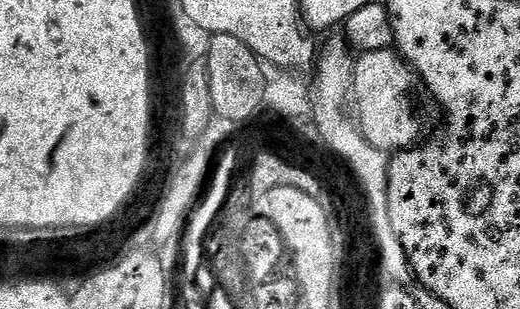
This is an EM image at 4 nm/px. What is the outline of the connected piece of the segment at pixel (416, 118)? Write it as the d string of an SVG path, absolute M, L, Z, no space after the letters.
M396 49L361 54L353 64L351 106L357 127L375 148L386 152L411 150L422 141L421 118L413 103L415 71Z

